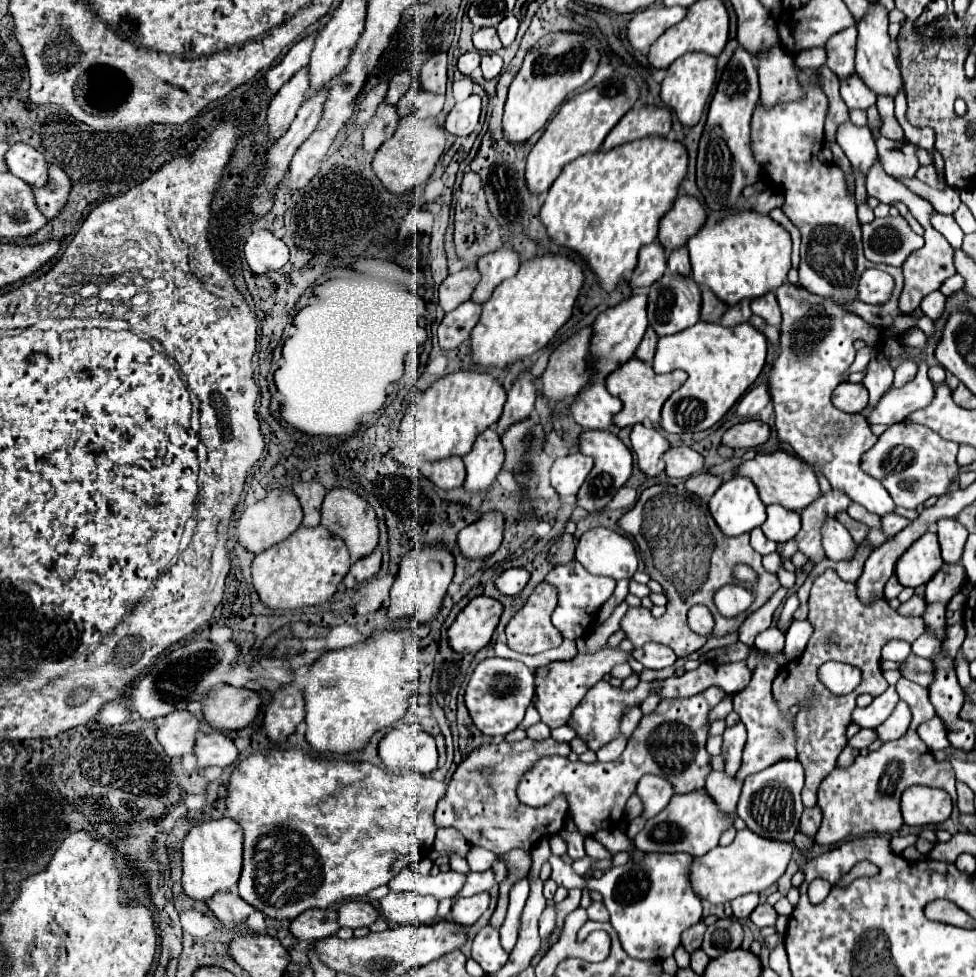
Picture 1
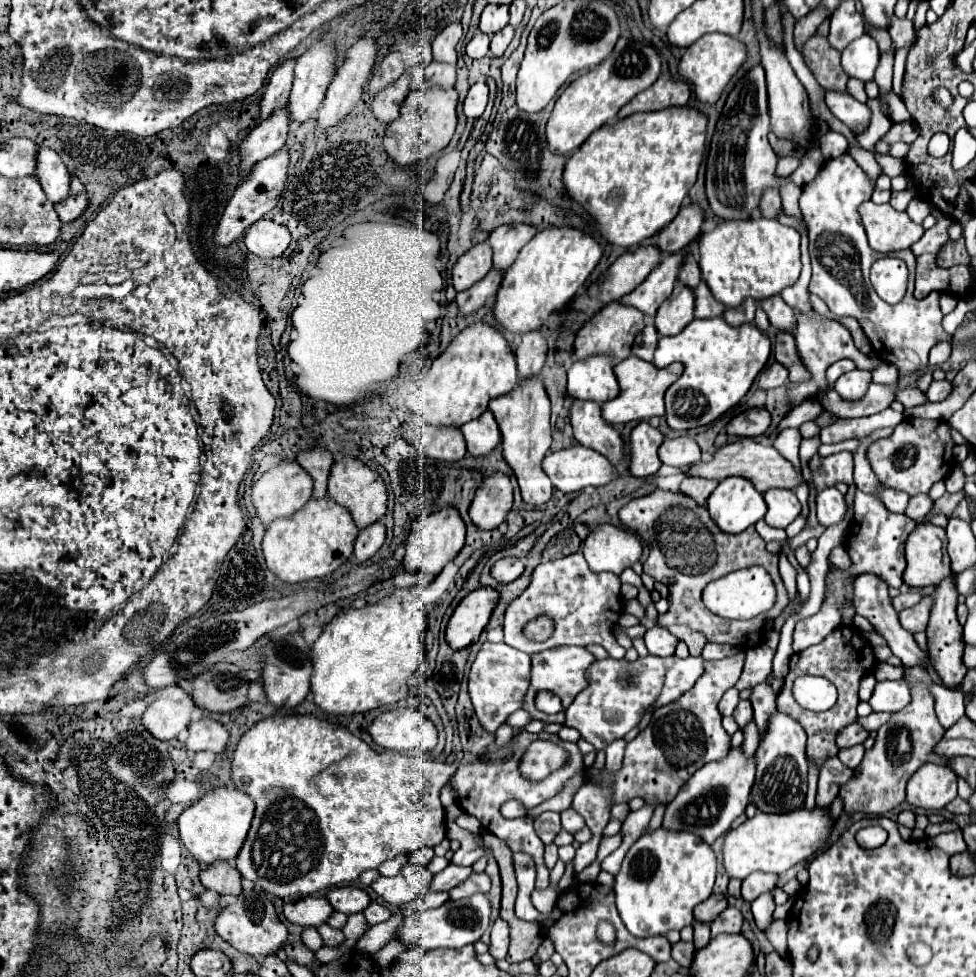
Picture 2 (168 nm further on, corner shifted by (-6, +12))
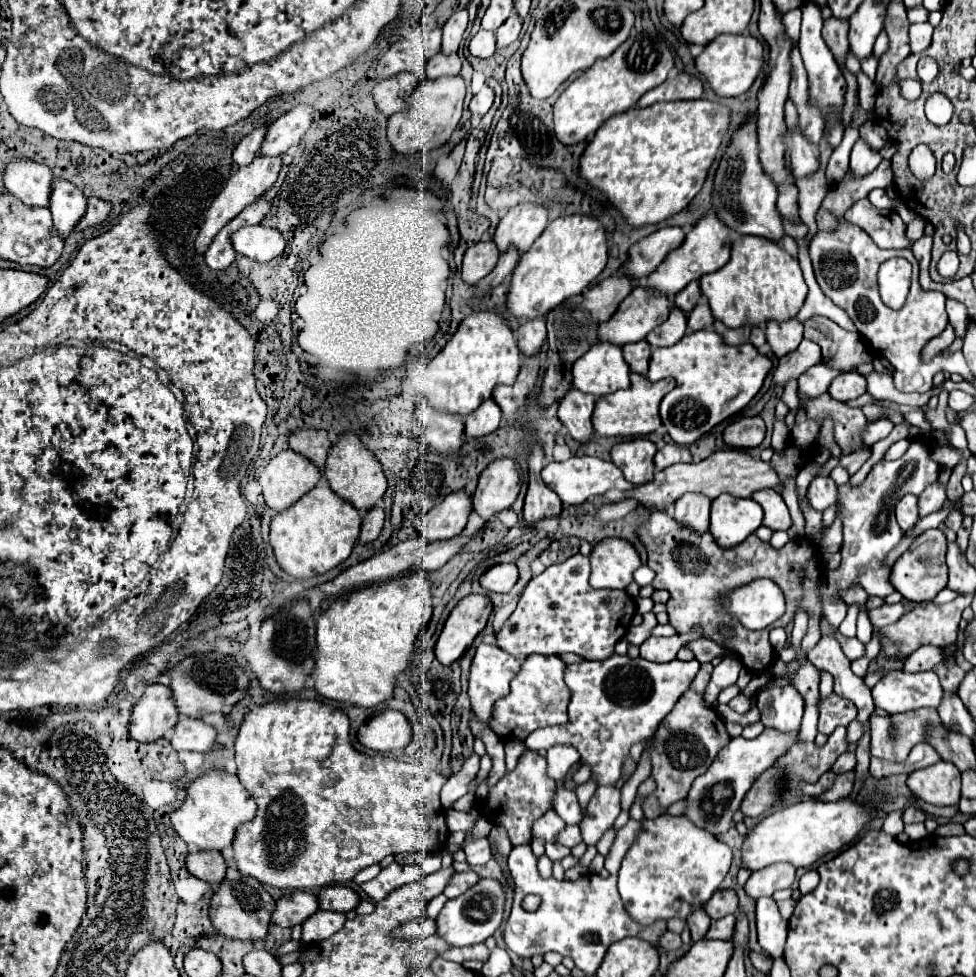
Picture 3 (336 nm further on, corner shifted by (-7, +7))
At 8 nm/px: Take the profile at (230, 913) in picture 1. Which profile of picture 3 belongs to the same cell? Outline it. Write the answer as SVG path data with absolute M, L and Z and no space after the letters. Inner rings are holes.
M193 850L187 856L187 870L199 880L217 888L225 880L227 862L221 854L211 854L211 850L207 854Z

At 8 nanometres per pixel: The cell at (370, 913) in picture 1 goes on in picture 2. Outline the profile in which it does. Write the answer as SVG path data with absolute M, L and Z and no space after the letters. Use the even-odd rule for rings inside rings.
M336 887L336 889L330 889L326 899L334 907L334 911L340 911L340 913L346 913L346 915L360 913L370 903L368 893L364 889L358 889L358 887Z

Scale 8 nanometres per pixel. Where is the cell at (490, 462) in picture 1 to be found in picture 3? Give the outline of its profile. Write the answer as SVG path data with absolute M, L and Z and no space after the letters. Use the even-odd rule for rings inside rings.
M493 400L483 402L483 406L479 406L479 410L475 410L475 414L471 414L471 418L465 420L465 436L467 440L479 440L485 438L487 434L497 432L501 426L501 410L499 406L495 406Z

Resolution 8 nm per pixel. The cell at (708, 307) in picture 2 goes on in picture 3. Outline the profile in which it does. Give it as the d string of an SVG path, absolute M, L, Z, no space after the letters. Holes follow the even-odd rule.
M701 300L701 302L699 302L699 304L689 312L687 320L689 320L687 324L689 324L691 330L713 328L713 322L715 322L715 318L713 318L713 314L711 314L711 308L707 306L705 300Z

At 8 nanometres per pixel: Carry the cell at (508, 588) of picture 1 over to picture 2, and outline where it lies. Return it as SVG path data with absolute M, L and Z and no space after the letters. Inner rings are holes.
M504 557L500 561L496 561L496 565L492 565L490 575L500 581L500 583L510 583L514 579L518 579L524 571L524 561L518 557Z

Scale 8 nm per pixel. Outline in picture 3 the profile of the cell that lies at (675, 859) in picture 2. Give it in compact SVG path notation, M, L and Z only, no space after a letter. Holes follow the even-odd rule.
M659 816L655 820L643 820L643 830L639 832L639 838L629 848L629 852L623 858L621 870L619 870L619 894L625 902L627 914L639 924L639 926L651 926L657 920L671 920L681 918L687 920L693 908L703 906L713 892L723 882L725 874L731 866L731 848L717 838L711 838L709 834L703 834L697 826L691 826L687 818L683 816Z

